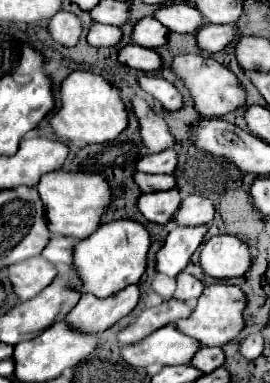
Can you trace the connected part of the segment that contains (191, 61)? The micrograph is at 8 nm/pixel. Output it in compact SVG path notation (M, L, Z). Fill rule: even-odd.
M200 54L178 56L178 58L174 58L172 68L186 82L186 86L194 98L196 110L206 118L216 118L216 116L220 118L246 104L246 90L242 88L242 82L226 66L222 66L220 62L216 62L210 56L200 56Z

